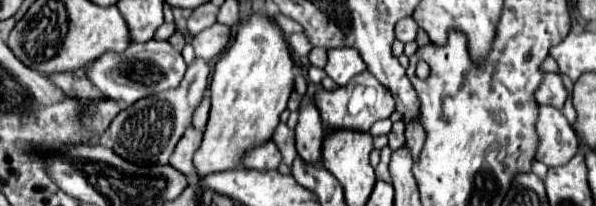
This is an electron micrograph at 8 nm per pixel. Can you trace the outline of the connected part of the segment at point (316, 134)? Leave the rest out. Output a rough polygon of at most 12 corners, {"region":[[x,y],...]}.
{"region":[[313,104],[299,108],[297,152],[305,162],[321,156],[323,124]]}

